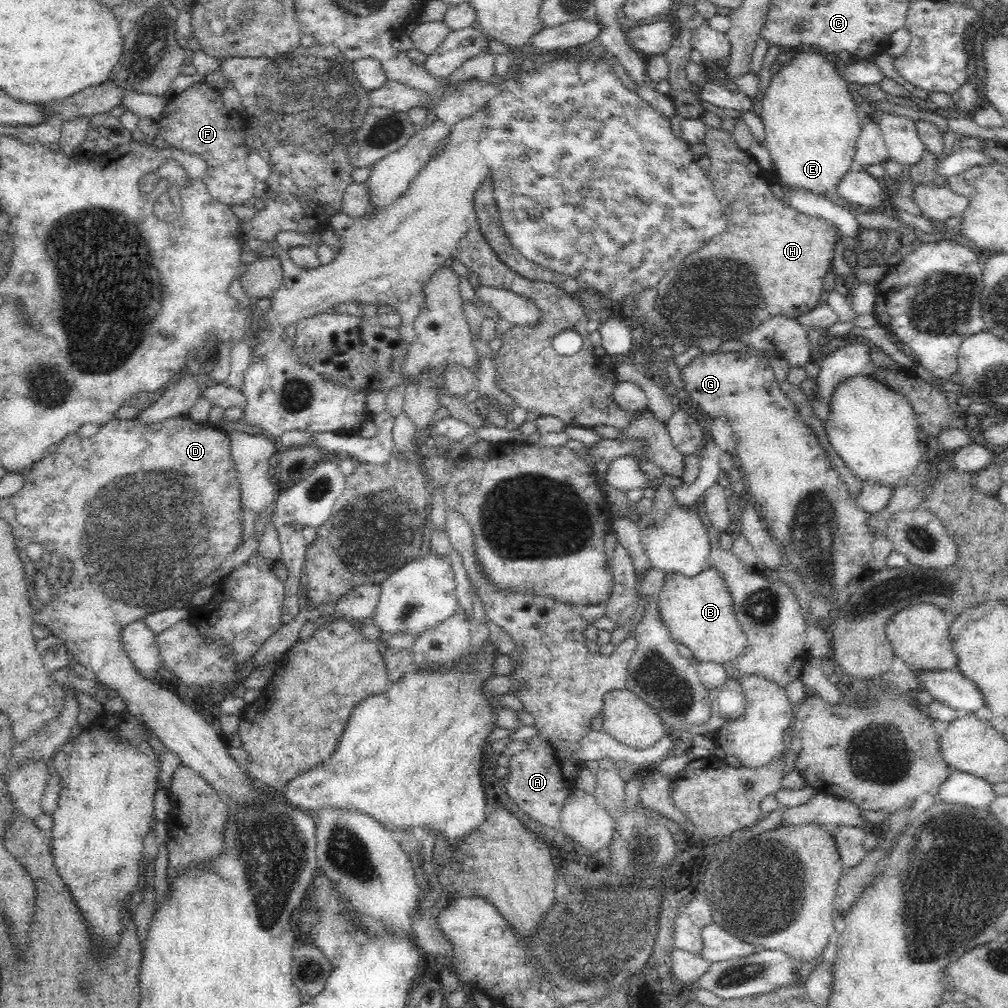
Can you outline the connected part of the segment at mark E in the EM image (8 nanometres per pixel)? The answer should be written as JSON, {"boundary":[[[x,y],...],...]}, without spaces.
{"boundary":[[[796,49],[790,64],[782,66],[763,92],[757,114],[764,124],[764,143],[770,153],[773,178],[787,190],[808,190],[811,194],[828,195],[835,192],[845,174],[853,170],[855,148],[861,130],[857,104],[848,93],[848,81],[838,73],[826,54],[812,49]]]}

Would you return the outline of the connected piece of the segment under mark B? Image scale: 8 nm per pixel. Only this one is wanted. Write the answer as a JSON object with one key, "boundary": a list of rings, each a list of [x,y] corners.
{"boundary":[[[707,566],[693,577],[665,573],[663,587],[657,595],[655,605],[672,640],[691,650],[693,662],[724,664],[740,656],[746,648],[746,635],[742,633],[734,616],[730,591],[714,567]]]}

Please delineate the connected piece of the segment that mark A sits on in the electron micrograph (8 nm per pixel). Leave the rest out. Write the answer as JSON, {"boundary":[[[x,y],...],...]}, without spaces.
{"boundary":[[[447,509],[446,514],[445,532],[449,537],[451,548],[462,558],[462,565],[469,578],[469,584],[472,586],[472,592],[480,597],[487,619],[501,628],[513,642],[514,647],[508,653],[513,670],[509,675],[514,683],[512,695],[516,695],[522,701],[524,710],[533,717],[534,729],[538,729],[532,738],[524,740],[524,749],[511,756],[504,776],[506,779],[504,788],[518,808],[528,815],[528,818],[532,818],[542,826],[559,830],[559,816],[566,799],[574,788],[574,776],[585,767],[586,760],[577,757],[577,746],[591,731],[591,721],[600,714],[605,694],[626,689],[629,660],[637,647],[636,629],[629,632],[619,646],[614,646],[612,653],[607,657],[588,651],[584,643],[586,640],[584,630],[589,624],[592,625],[594,620],[584,619],[582,615],[578,615],[577,606],[556,601],[552,597],[534,593],[504,595],[496,591],[494,585],[482,575],[482,567],[478,565],[478,559],[474,555],[471,527],[454,509]]]}

